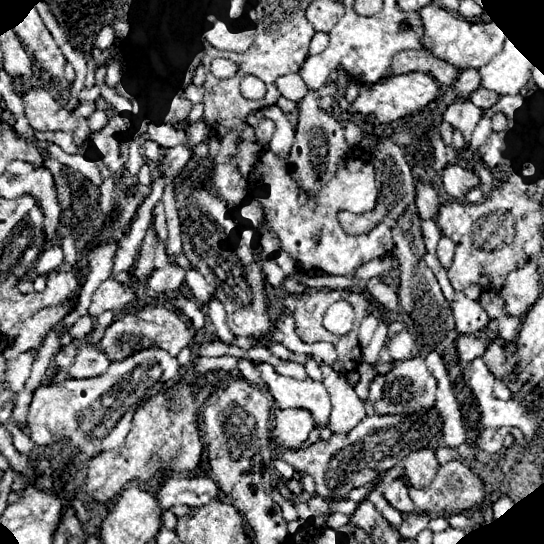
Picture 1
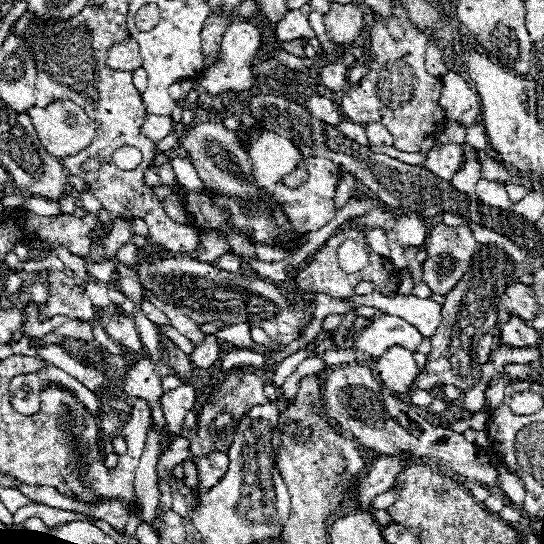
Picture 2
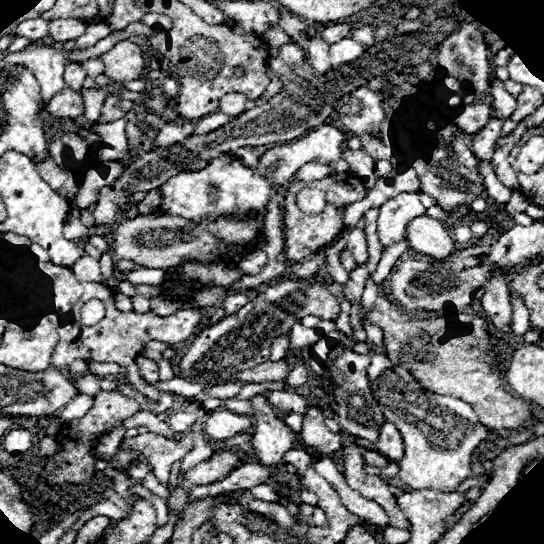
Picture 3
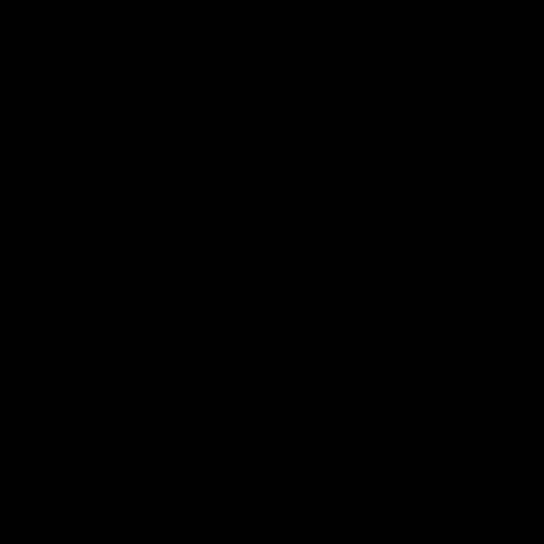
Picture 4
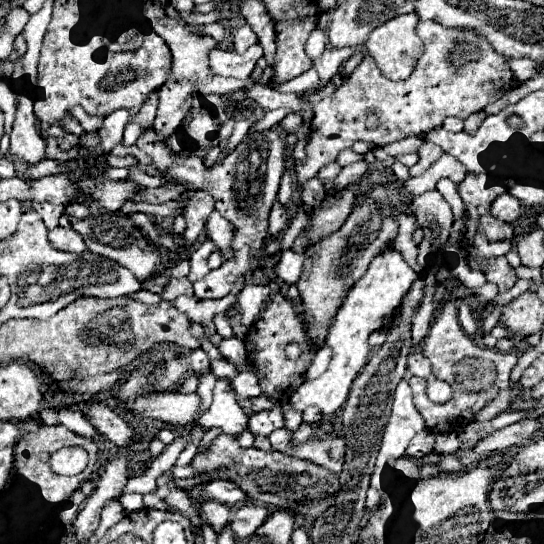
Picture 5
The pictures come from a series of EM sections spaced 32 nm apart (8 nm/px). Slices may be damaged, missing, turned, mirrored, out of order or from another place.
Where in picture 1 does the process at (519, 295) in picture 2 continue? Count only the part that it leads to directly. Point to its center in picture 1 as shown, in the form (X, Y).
(421, 467)

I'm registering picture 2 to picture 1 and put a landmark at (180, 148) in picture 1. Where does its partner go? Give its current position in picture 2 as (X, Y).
(119, 252)

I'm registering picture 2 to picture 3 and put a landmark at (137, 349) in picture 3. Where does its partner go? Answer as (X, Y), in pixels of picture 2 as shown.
(127, 215)

